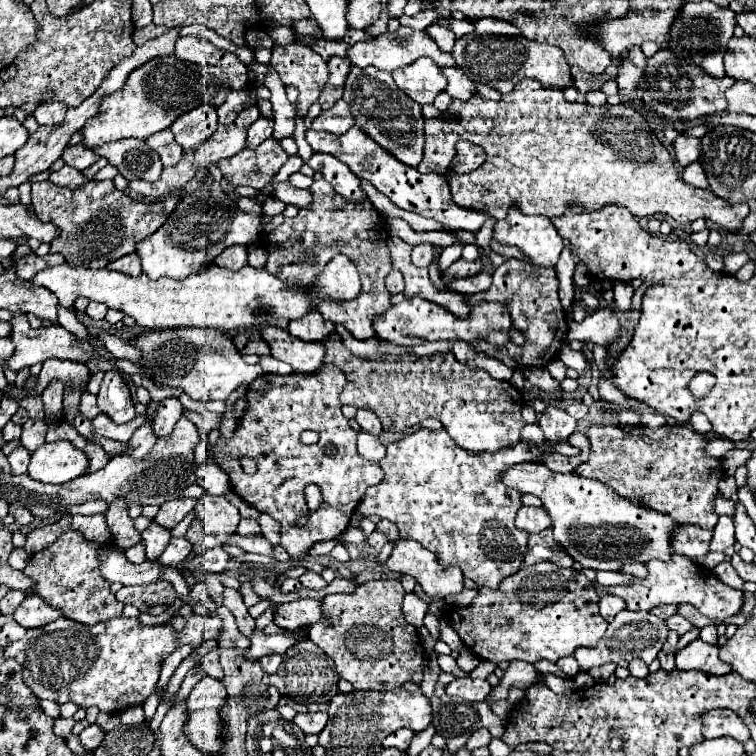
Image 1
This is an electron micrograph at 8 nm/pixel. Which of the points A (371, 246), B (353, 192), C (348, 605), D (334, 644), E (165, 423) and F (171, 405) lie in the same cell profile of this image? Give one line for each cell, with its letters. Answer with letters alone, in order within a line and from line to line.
A
B
C D
E F

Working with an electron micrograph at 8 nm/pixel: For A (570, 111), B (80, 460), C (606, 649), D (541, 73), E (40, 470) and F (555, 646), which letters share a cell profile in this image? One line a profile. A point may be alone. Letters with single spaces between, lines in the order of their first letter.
A
B E
C
D
F

